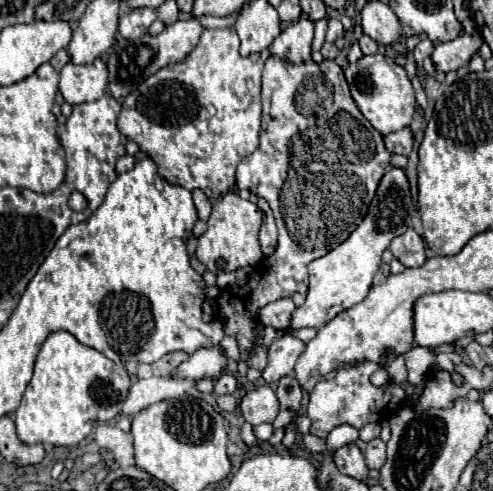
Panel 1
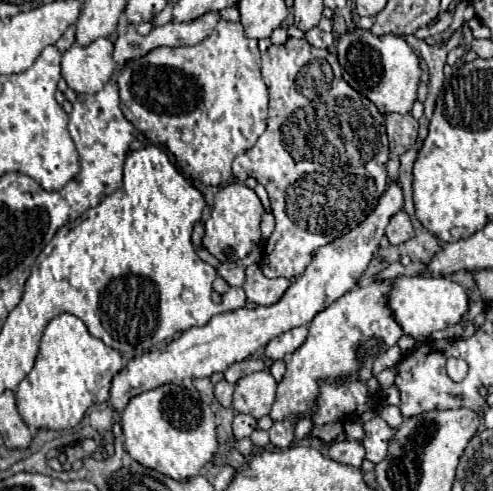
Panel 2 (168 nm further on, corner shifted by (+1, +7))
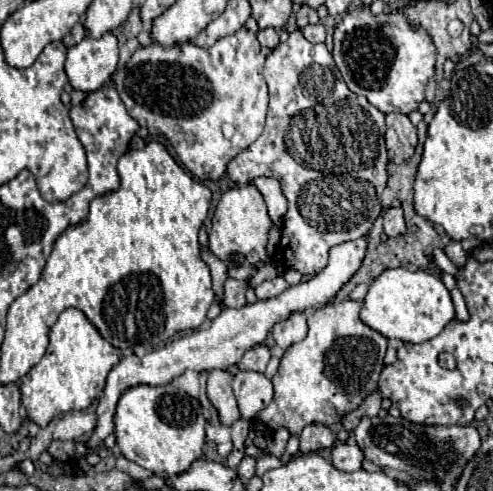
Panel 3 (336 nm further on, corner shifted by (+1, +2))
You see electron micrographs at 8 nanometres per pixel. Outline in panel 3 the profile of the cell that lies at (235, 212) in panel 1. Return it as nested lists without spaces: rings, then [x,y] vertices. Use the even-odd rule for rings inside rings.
[[[252,183],[244,187],[234,187],[222,193],[216,205],[212,217],[212,231],[208,235],[208,247],[228,267],[240,267],[240,265],[246,267],[246,265],[254,265],[256,261],[268,261],[270,253],[266,251],[266,239],[270,227],[272,221],[266,213],[266,203],[260,191]]]

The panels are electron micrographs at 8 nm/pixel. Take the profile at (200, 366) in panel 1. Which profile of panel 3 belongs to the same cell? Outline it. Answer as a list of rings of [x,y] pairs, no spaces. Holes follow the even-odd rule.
[[[366,235],[356,239],[356,241],[340,243],[340,245],[330,249],[328,265],[320,273],[316,273],[312,279],[308,279],[304,283],[288,287],[278,297],[258,301],[254,305],[244,305],[240,309],[224,309],[206,329],[202,327],[190,335],[184,335],[184,337],[164,345],[162,349],[146,353],[144,359],[140,359],[136,355],[124,357],[108,373],[106,389],[104,389],[104,395],[102,395],[98,409],[96,409],[98,425],[96,425],[94,435],[90,439],[90,447],[98,447],[96,443],[104,441],[114,431],[116,405],[118,405],[118,401],[126,389],[136,387],[136,385],[166,385],[166,383],[172,383],[176,377],[180,377],[188,369],[196,371],[196,373],[204,373],[204,371],[210,373],[214,369],[228,369],[228,367],[236,365],[246,351],[250,351],[252,347],[262,345],[266,341],[268,333],[272,331],[272,327],[276,323],[286,321],[294,313],[302,313],[306,309],[320,309],[320,307],[328,305],[338,295],[338,291],[350,281],[350,277],[360,269],[364,255],[366,255],[366,249],[368,249]]]

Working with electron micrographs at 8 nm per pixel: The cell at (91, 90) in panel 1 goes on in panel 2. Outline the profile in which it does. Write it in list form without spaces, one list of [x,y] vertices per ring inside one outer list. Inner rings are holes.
[[[98,38],[88,46],[74,44],[62,56],[62,76],[74,92],[96,94],[112,78],[116,64],[112,58],[114,44]]]

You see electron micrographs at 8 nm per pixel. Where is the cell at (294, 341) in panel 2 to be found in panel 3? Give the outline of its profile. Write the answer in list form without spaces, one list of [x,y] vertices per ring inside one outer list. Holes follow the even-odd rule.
[[[294,313],[292,317],[288,317],[288,321],[282,321],[278,325],[274,325],[272,335],[274,341],[280,349],[288,349],[290,345],[302,341],[308,333],[308,325],[306,325],[306,315],[304,313]]]

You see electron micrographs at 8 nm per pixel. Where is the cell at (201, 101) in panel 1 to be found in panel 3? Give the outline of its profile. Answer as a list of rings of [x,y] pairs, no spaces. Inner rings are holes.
[[[242,27],[236,33],[222,37],[208,49],[196,47],[192,43],[180,43],[172,47],[154,43],[148,47],[140,47],[130,57],[126,67],[116,71],[114,87],[124,101],[128,115],[136,119],[138,125],[146,127],[152,137],[164,135],[194,177],[202,181],[218,181],[226,173],[226,165],[230,163],[230,159],[250,147],[264,129],[268,109],[268,89],[262,77],[265,60],[266,57],[260,53],[256,35]]]

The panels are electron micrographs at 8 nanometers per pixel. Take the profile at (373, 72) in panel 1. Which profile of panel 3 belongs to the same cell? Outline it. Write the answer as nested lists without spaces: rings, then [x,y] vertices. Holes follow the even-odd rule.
[[[368,7],[350,11],[334,31],[336,67],[348,89],[364,95],[382,113],[412,113],[424,99],[424,85],[434,77],[436,49],[422,29],[412,29],[404,13],[372,15]]]

